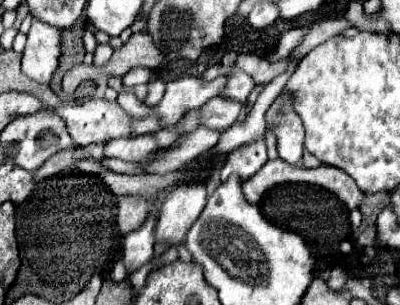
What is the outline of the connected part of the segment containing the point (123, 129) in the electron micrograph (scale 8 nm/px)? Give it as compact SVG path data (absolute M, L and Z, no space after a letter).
M87 99L81 105L65 105L65 107L55 107L53 111L61 113L61 117L65 117L67 125L69 125L69 133L71 137L79 143L79 145L91 145L91 143L101 143L105 139L115 139L115 137L125 137L131 133L149 133L159 129L157 119L155 117L147 117L147 119L133 119L131 115L127 115L117 101L105 101L105 99Z

